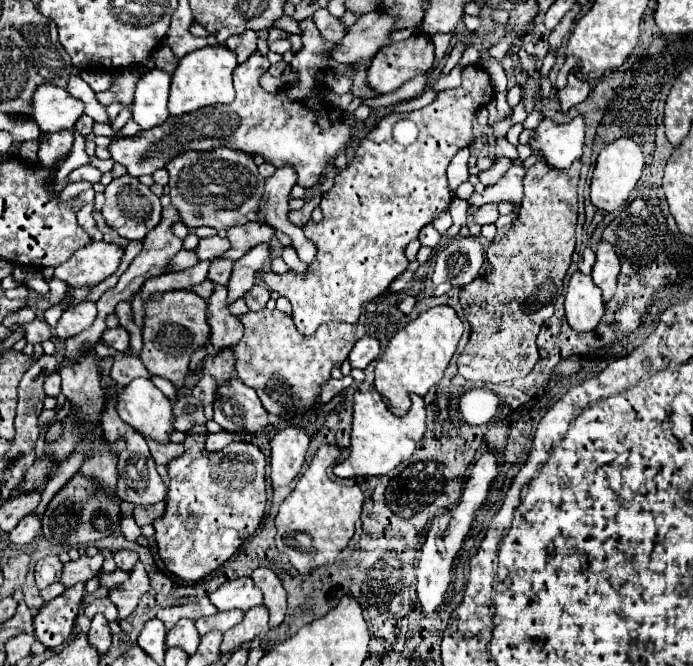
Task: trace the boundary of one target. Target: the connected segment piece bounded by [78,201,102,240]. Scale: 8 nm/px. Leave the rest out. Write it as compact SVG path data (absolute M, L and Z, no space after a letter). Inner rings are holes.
M94 201L90 204L86 204L86 206L78 212L78 224L80 224L80 226L84 226L84 228L86 228L86 232L88 232L88 234L92 234L92 238L100 240L100 238L102 238L102 234L98 232L98 228L96 228L96 224L94 224L94 218L92 218L93 210ZM94 234L100 234L100 236L94 236Z

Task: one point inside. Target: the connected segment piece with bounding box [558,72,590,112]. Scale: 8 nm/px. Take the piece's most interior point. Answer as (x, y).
(576, 90)

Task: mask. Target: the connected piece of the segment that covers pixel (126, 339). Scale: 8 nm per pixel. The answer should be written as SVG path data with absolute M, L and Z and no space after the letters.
M118 326L118 328L112 328L112 330L104 332L102 342L108 344L108 346L112 346L112 348L116 348L116 350L120 350L120 352L124 352L130 346L130 334L128 334L126 328Z

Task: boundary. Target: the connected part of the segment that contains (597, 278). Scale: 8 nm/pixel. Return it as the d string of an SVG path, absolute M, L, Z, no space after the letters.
M600 242L596 248L596 264L592 268L594 284L604 292L608 302L616 292L616 278L620 272L620 260L608 242Z

